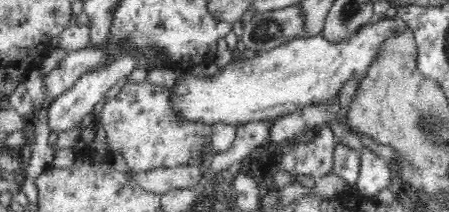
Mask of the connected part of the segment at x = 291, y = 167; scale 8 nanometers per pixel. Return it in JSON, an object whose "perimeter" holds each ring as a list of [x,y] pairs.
{"perimeter":[[[324,121],[316,128],[316,137],[312,142],[305,142],[296,152],[283,153],[278,168],[288,173],[313,176],[316,179],[332,172],[334,149],[337,136],[332,131],[332,123]]]}

